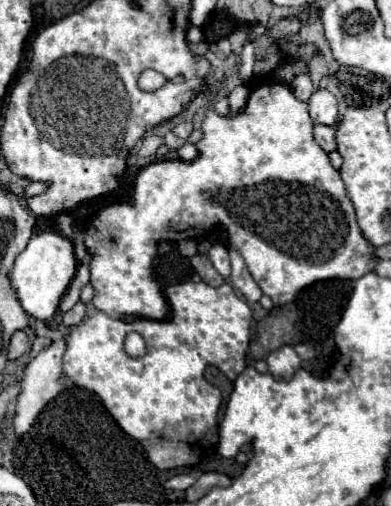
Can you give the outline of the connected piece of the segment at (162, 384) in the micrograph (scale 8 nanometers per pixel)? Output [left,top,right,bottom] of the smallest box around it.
[63,281,251,469]

